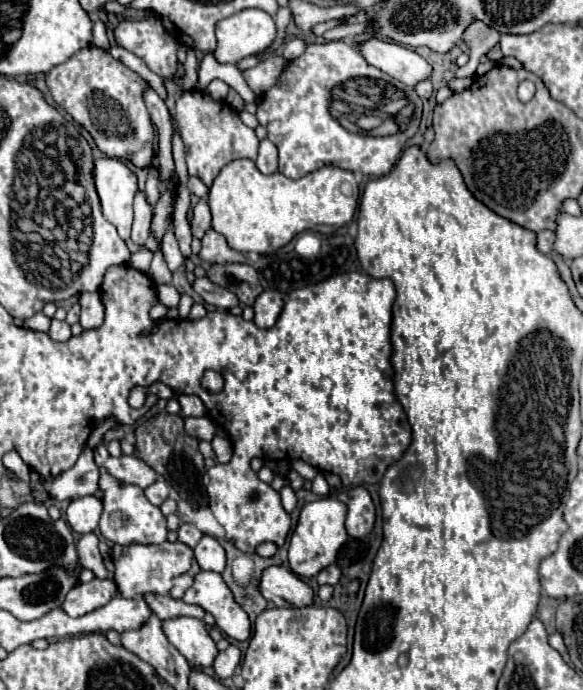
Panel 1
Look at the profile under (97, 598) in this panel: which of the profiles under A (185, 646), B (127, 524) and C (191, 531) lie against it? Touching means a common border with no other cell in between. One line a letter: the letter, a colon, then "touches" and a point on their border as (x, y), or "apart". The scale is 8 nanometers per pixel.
A: apart
B: apart
C: apart

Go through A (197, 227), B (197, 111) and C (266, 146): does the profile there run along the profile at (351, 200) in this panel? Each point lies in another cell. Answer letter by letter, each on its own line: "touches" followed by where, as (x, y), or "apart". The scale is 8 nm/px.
A: touches (210, 212)
B: touches (227, 164)
C: touches (262, 172)

